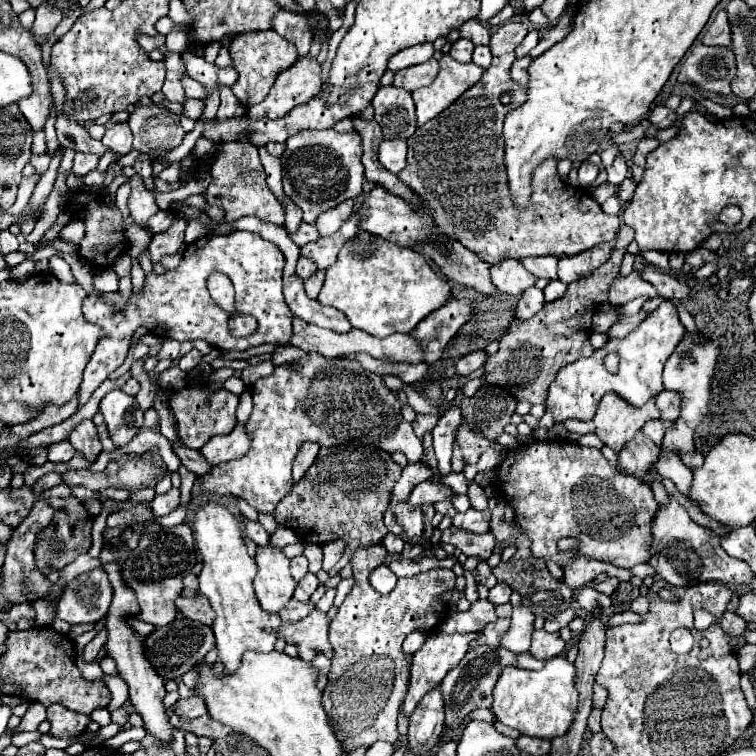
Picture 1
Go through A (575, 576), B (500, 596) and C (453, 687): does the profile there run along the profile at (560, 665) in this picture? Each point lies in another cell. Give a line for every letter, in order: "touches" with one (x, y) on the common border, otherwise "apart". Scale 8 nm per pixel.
A: apart
B: apart
C: touches (516, 667)

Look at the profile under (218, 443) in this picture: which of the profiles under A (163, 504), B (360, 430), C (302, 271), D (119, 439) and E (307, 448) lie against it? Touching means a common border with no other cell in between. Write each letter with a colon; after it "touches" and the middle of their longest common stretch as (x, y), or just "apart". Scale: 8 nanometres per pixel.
A: apart
B: touches (243, 455)
C: apart
D: apart
E: apart

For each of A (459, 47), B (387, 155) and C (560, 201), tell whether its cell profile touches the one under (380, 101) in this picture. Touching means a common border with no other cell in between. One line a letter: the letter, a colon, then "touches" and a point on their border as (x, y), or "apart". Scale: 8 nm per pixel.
A: apart
B: touches (395, 139)
C: touches (412, 134)

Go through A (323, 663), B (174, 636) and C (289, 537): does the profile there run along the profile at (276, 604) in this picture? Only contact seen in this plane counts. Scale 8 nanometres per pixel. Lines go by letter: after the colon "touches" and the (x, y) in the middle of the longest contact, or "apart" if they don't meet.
A: apart
B: apart
C: touches (275, 545)

